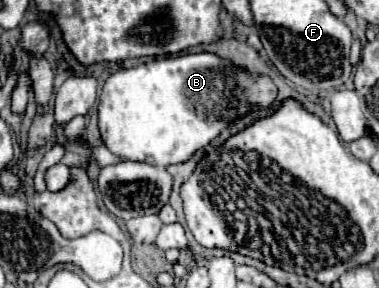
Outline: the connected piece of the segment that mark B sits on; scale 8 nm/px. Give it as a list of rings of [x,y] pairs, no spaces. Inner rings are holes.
[[[181,54],[111,74],[101,92],[99,130],[105,146],[125,160],[137,160],[155,166],[181,164],[187,162],[195,152],[209,146],[235,118],[245,116],[251,108],[271,108],[275,98],[277,86],[269,76],[251,74],[229,60],[219,58],[217,54]]]

